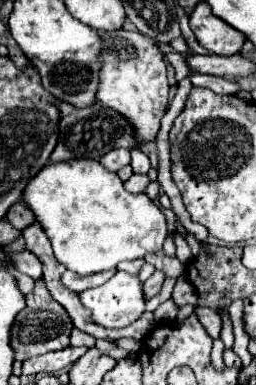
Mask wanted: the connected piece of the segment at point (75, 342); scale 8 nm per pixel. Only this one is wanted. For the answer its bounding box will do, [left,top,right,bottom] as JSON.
[71,329,95,347]

